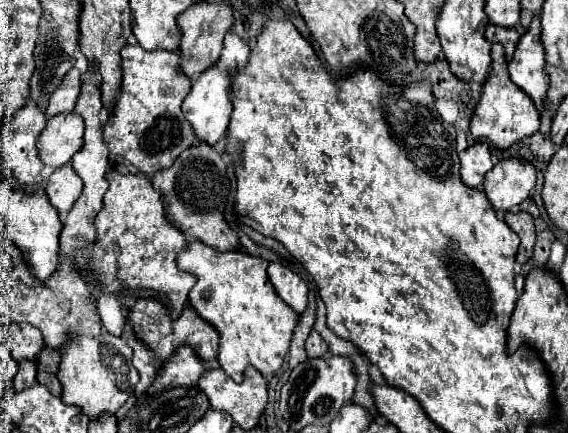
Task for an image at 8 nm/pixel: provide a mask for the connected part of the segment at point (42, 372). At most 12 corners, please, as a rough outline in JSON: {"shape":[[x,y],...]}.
{"shape":[[45,346],[39,352],[37,382],[61,396],[57,380],[59,350]]}

